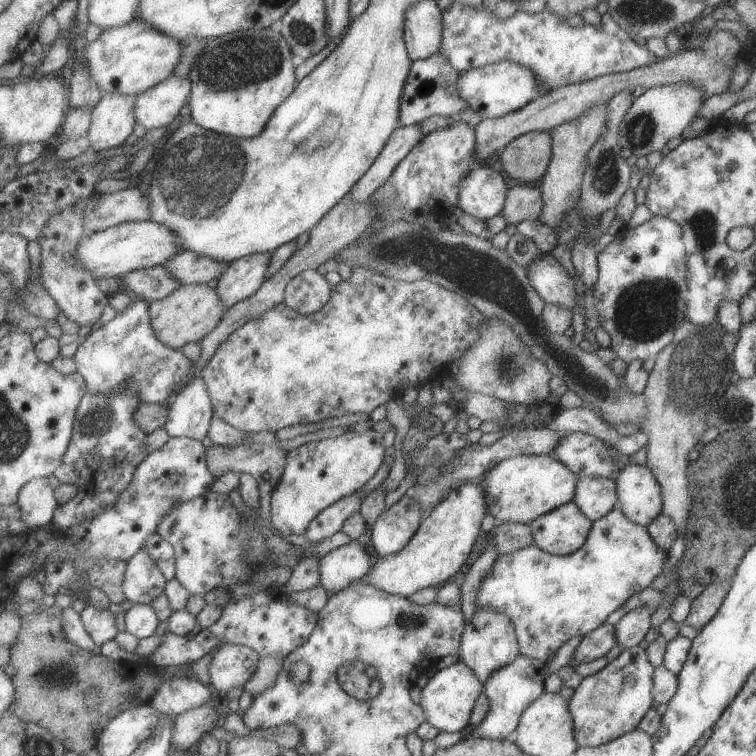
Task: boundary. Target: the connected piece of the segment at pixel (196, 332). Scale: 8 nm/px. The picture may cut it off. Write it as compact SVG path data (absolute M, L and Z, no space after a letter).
M207 283L181 285L171 296L150 304L150 317L156 337L171 348L182 350L186 344L200 343L211 331L218 327L227 308L217 288L209 288Z

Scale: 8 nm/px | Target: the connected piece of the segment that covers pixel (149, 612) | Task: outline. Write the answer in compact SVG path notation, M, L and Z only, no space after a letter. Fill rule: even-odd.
M141 603L127 605L125 630L138 640L152 637L159 628L158 612L152 605Z

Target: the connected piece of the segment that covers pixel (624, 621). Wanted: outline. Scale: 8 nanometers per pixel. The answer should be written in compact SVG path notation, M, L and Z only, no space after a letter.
M639 607L622 616L614 624L614 637L617 644L623 649L639 644L651 626L649 624L651 614L652 610L650 608Z

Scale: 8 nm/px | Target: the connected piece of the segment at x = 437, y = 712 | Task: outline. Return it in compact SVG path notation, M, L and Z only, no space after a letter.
M457 660L454 664L436 670L422 690L420 705L426 713L426 720L438 731L454 733L467 727L470 714L479 694L483 691L483 683L476 674L463 662Z

